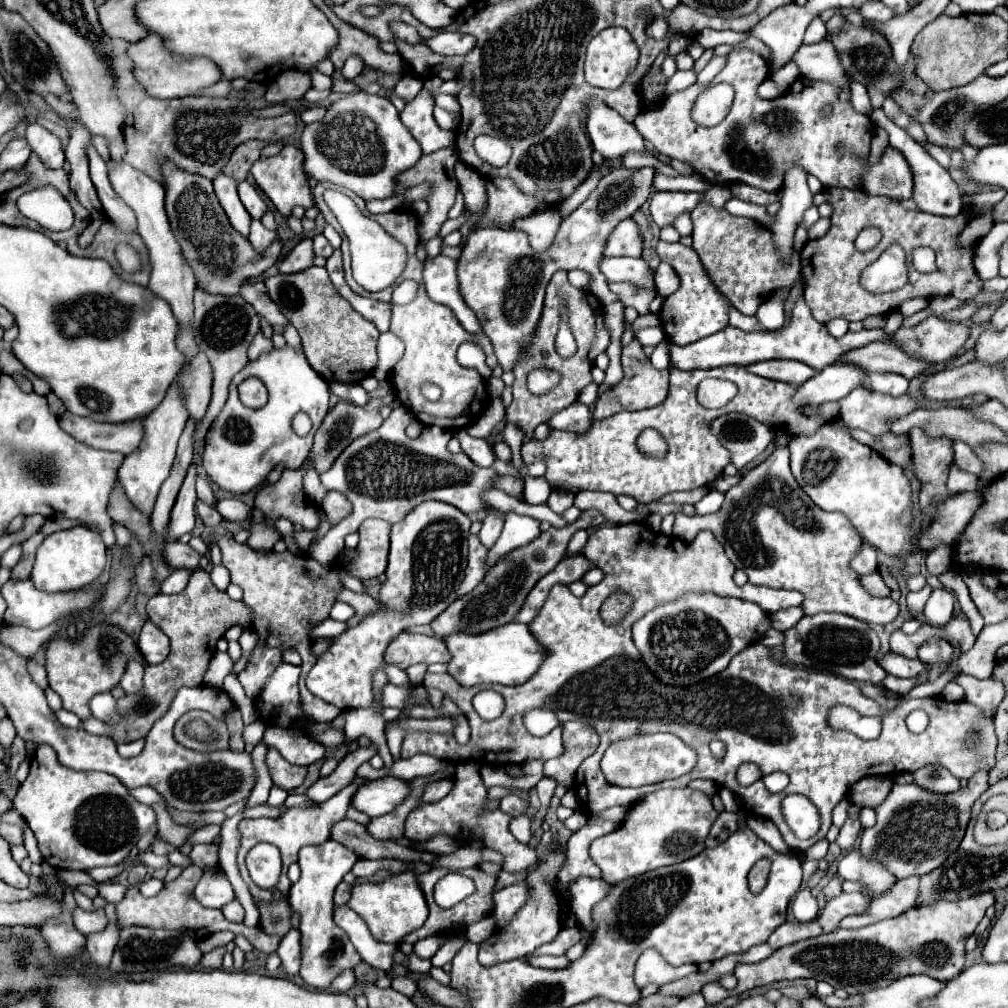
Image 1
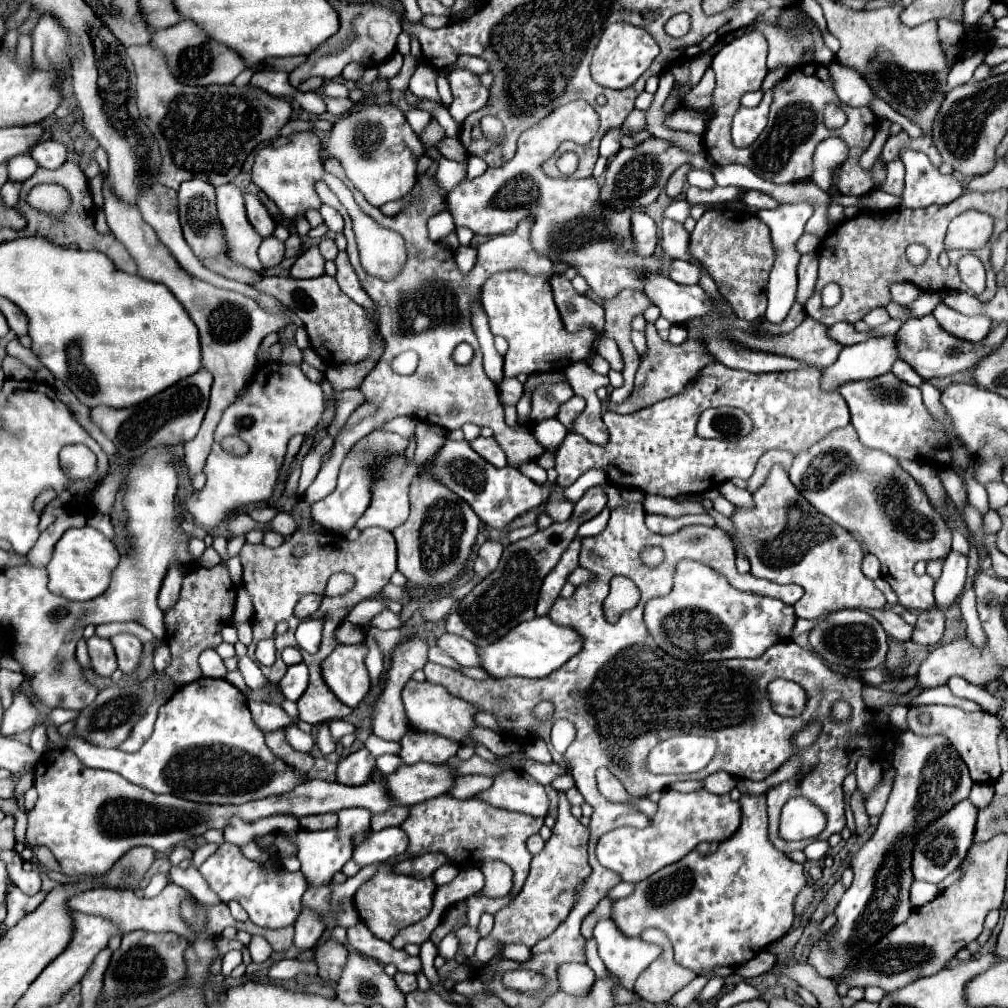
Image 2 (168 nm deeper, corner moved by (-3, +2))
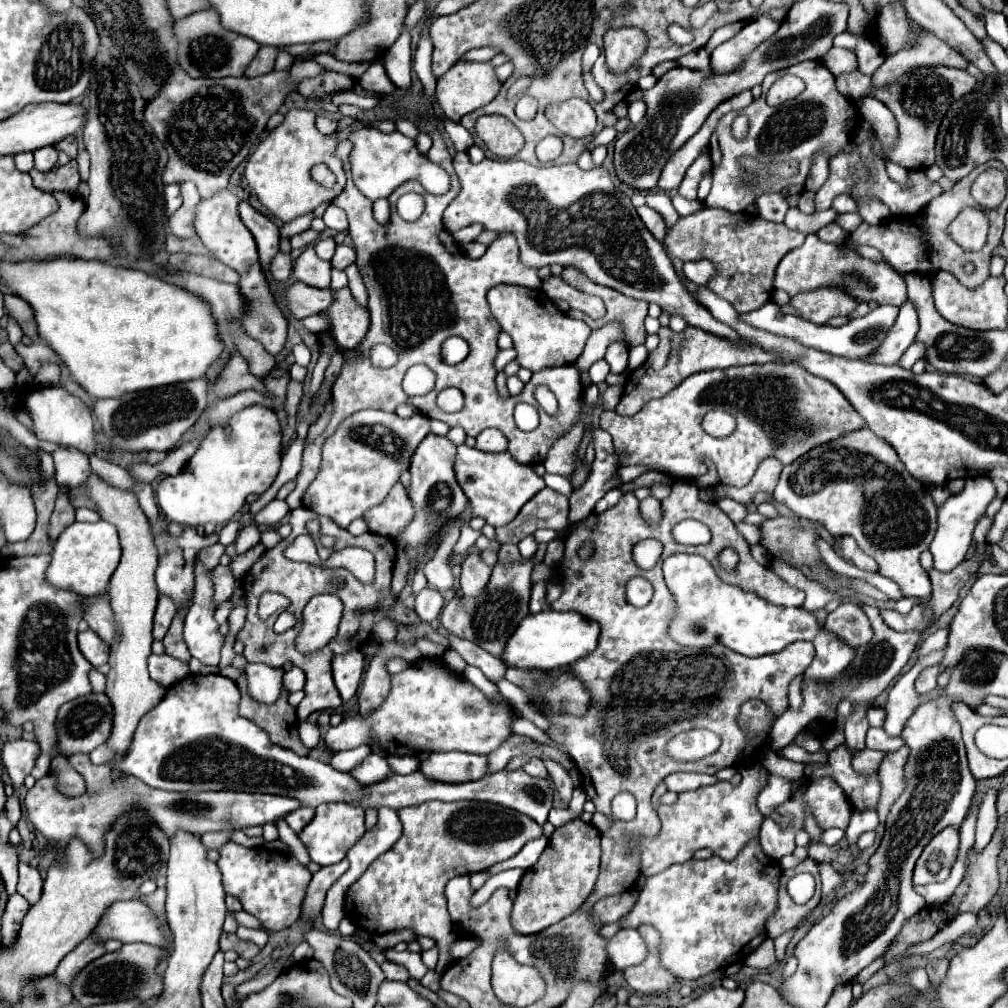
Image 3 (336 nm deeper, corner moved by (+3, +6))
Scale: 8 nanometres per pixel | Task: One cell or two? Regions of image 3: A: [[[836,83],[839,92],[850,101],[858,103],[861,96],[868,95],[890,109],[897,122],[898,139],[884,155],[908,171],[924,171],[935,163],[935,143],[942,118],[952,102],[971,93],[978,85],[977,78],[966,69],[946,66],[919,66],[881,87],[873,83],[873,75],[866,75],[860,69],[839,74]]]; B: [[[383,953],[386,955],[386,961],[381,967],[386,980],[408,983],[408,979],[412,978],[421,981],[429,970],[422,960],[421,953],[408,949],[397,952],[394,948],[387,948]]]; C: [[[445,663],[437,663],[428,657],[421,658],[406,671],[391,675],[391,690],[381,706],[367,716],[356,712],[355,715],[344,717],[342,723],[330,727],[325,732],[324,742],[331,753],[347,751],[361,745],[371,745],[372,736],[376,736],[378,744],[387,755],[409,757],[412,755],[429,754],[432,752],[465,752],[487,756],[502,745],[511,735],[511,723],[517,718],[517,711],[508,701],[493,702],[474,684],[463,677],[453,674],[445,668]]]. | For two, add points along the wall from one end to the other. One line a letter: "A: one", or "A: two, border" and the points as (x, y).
A: one
B: two, border (386, 960), (400, 963), (410, 977)
C: one

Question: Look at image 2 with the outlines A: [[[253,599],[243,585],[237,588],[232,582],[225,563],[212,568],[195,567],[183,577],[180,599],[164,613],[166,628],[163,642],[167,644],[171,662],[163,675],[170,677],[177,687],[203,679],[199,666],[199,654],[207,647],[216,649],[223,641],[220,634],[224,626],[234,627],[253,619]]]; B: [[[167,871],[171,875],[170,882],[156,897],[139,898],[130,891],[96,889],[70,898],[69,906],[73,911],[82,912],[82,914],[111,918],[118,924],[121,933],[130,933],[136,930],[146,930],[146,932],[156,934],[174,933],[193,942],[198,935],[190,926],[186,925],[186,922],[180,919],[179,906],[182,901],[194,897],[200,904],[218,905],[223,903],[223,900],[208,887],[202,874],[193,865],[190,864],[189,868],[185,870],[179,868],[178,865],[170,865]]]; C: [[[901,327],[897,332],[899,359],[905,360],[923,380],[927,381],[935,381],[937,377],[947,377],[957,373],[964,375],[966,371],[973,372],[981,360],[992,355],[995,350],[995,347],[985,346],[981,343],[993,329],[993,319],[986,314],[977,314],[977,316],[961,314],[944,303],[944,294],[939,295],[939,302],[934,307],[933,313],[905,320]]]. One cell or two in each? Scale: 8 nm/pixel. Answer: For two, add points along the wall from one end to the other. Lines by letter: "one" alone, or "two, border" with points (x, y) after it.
A: two, border (237, 588), (234, 606), (231, 624)
B: two, border (170, 882), (174, 881), (191, 896)
C: two, border (933, 313), (935, 319), (950, 333), (962, 339), (980, 343)

